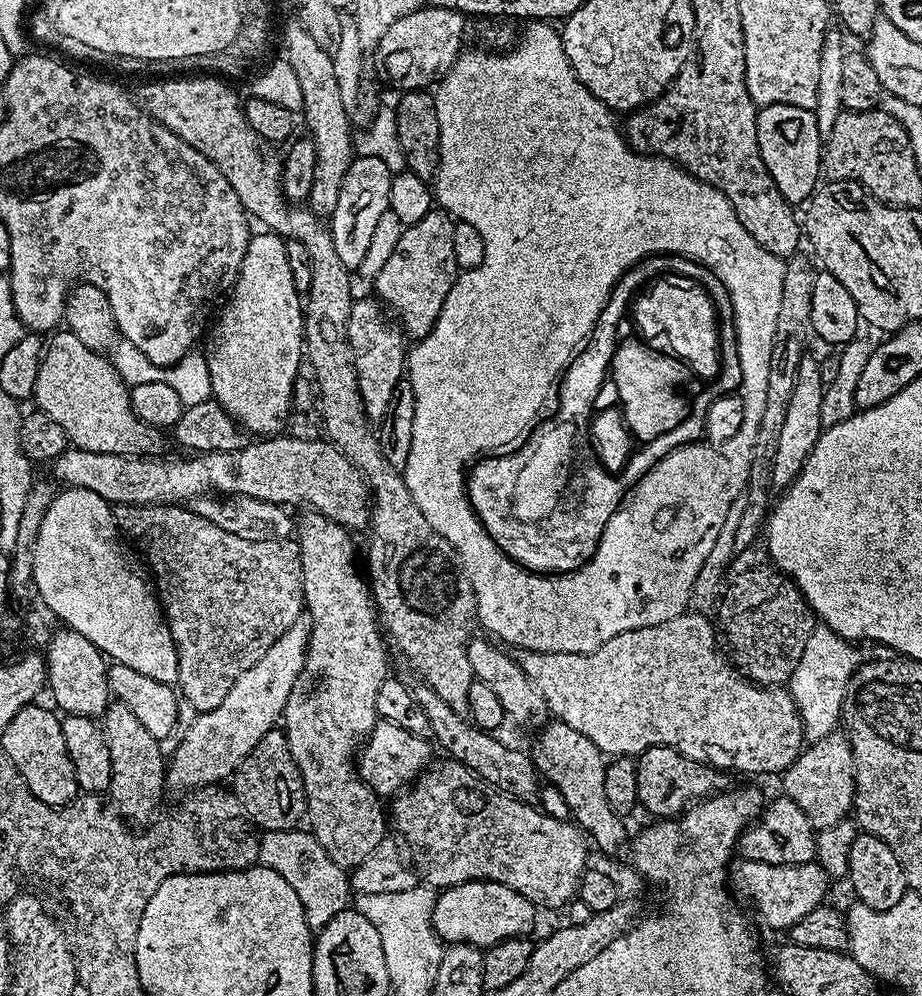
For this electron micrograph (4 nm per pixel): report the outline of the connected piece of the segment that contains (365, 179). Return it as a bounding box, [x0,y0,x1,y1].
[330,155,393,270]

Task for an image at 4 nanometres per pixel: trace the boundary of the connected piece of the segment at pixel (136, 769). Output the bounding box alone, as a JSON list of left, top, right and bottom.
[102,702,166,825]

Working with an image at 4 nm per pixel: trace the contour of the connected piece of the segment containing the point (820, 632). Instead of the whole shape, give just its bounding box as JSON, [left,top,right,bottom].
[790,626,862,741]

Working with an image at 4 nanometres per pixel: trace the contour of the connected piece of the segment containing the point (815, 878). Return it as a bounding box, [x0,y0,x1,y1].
[730,858,830,932]

